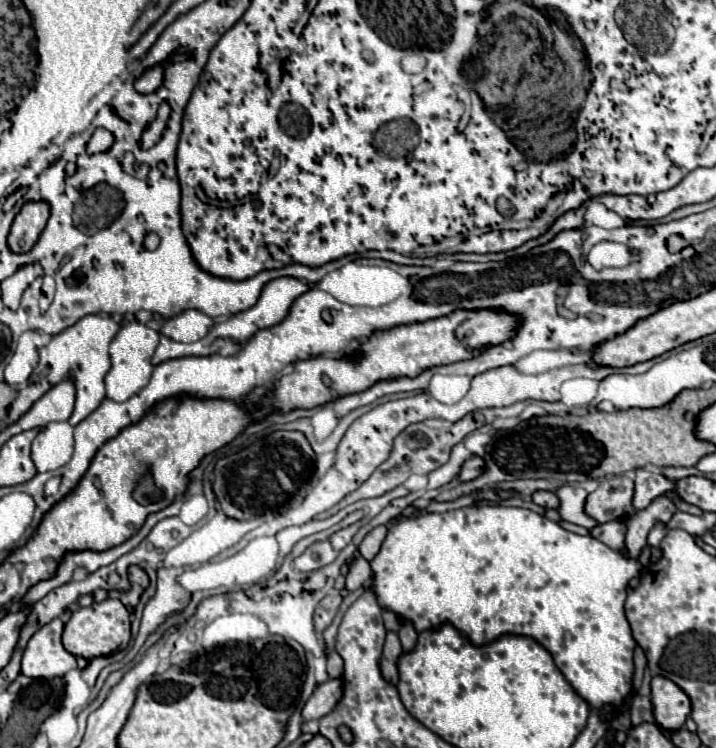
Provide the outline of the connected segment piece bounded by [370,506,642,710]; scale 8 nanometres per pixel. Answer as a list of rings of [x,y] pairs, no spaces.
[[[468,506],[468,508],[460,508],[460,510],[452,510],[452,512],[432,512],[432,514],[422,514],[422,516],[414,516],[414,518],[406,518],[400,520],[398,524],[394,524],[388,530],[388,536],[378,552],[378,556],[370,562],[372,572],[374,572],[374,592],[376,598],[380,602],[382,608],[388,608],[392,612],[396,612],[402,620],[410,620],[418,632],[440,626],[444,622],[452,622],[470,642],[474,644],[486,644],[492,642],[504,634],[522,634],[522,636],[532,636],[534,640],[538,640],[554,658],[556,666],[560,668],[560,672],[564,674],[564,678],[568,680],[568,684],[574,688],[574,692],[590,706],[590,708],[602,708],[602,706],[612,706],[614,710],[622,708],[626,704],[626,700],[632,696],[634,684],[632,684],[632,676],[634,676],[634,638],[630,632],[630,624],[624,616],[624,600],[626,600],[626,586],[628,582],[640,574],[642,566],[638,560],[634,558],[626,558],[620,552],[614,552],[612,548],[608,548],[606,544],[602,544],[600,540],[592,538],[592,536],[578,536],[572,534],[568,530],[564,530],[560,524],[548,520],[542,514],[536,514],[532,510],[524,510],[524,508],[508,508],[508,506]]]

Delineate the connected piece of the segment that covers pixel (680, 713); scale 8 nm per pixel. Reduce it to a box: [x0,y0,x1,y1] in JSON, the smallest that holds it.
[652,676,692,732]

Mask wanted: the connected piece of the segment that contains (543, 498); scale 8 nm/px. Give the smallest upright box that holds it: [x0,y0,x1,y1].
[532,490,558,508]

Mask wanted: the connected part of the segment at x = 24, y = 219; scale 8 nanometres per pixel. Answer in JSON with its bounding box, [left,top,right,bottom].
[8,200,50,252]

